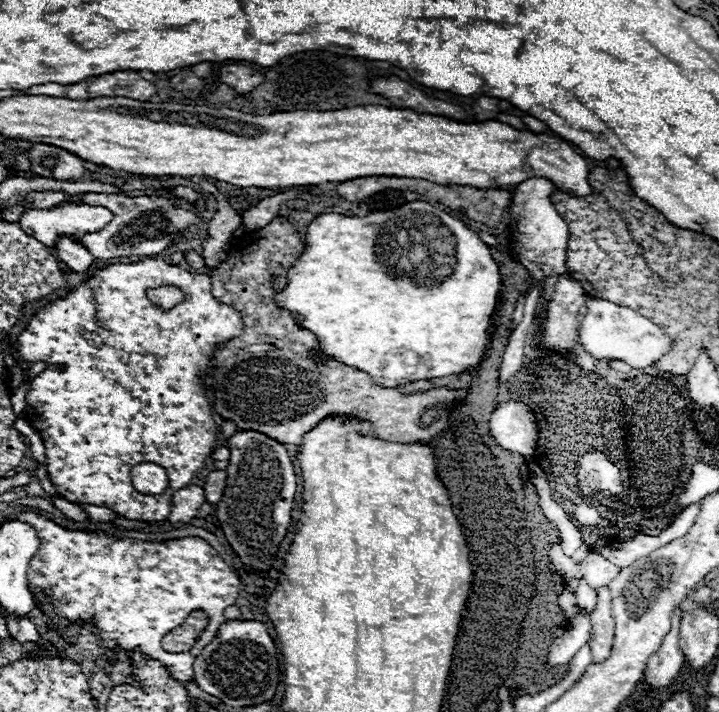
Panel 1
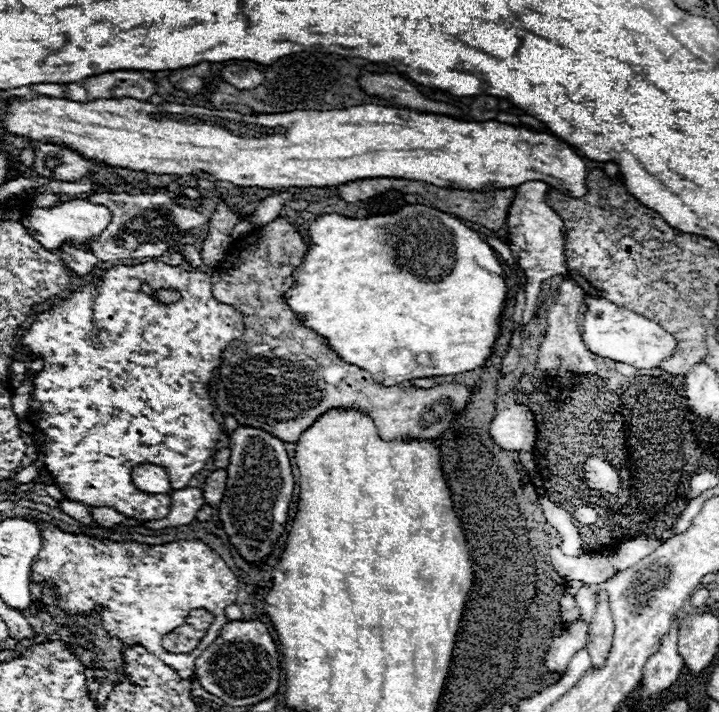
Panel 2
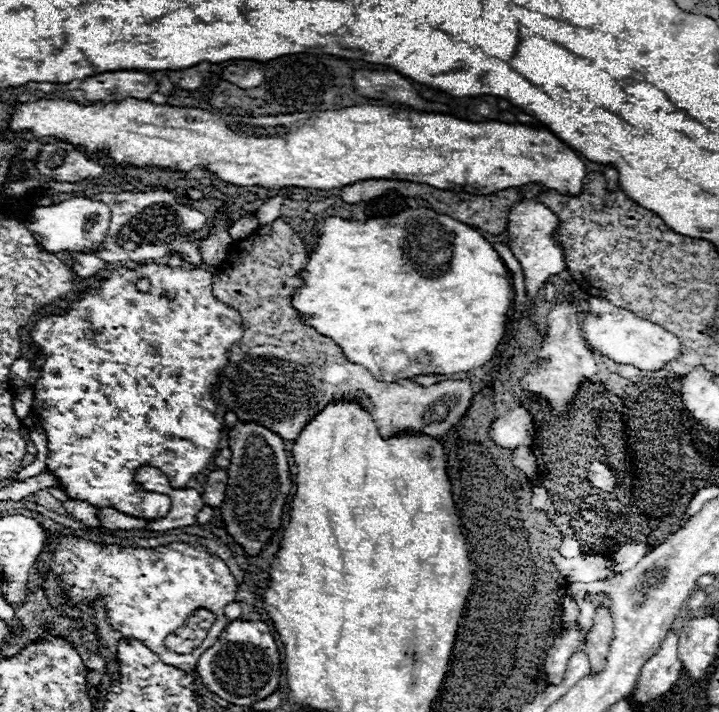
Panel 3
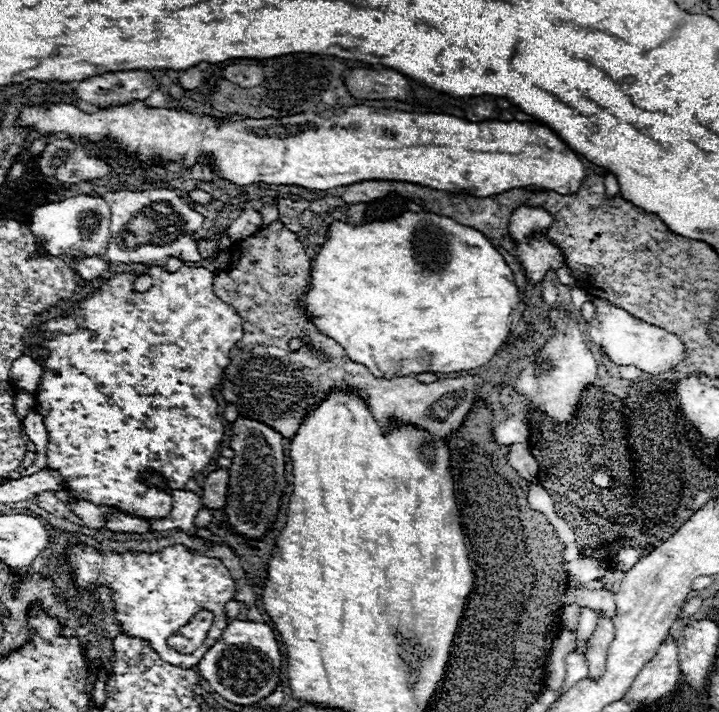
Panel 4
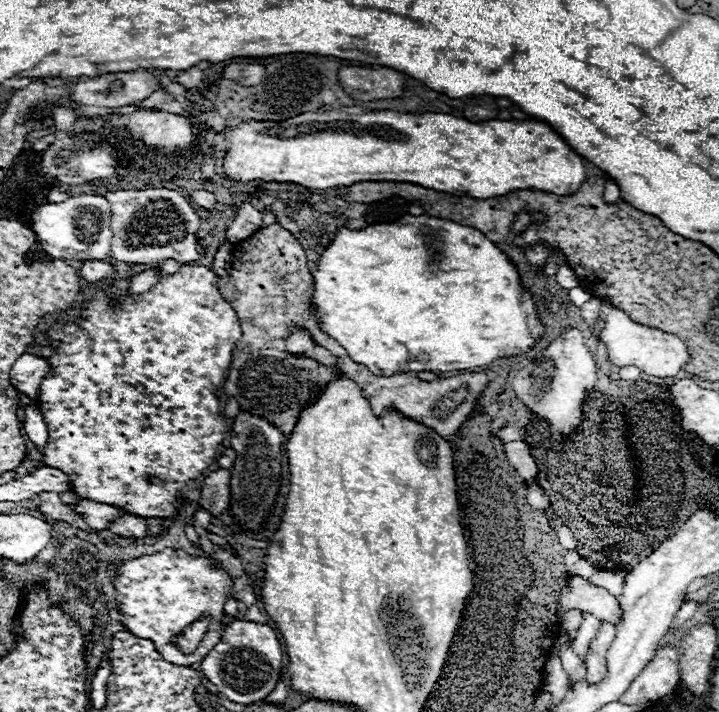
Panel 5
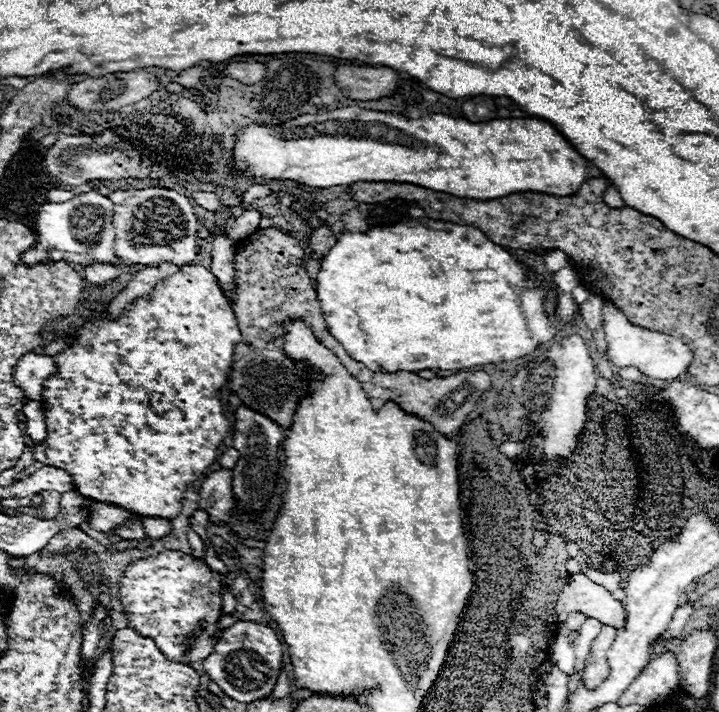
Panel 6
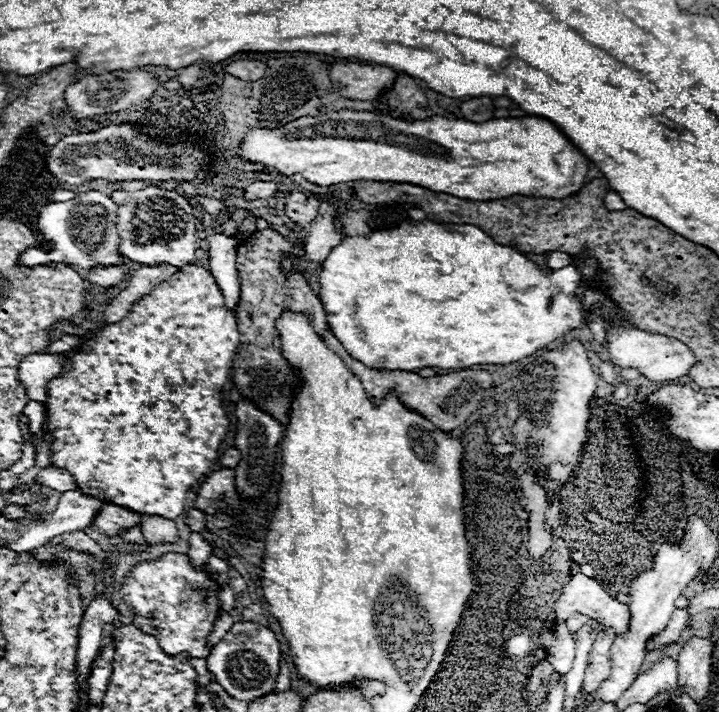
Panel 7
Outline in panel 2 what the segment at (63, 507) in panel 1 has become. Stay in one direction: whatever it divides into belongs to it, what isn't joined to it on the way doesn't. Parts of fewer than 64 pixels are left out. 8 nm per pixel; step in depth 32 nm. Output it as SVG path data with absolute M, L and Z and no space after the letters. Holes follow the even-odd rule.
M58 500L58 506L64 514L68 514L70 518L82 522L82 524L94 524L92 516L90 516L90 508L82 502L70 502L70 500Z

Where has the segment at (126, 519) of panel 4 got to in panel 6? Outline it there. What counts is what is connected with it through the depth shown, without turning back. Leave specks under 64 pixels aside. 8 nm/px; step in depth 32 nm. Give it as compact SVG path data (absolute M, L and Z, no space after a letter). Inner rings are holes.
M134 518L128 524L120 524L114 532L120 538L124 538L124 540L144 540L144 524L142 524L142 518Z

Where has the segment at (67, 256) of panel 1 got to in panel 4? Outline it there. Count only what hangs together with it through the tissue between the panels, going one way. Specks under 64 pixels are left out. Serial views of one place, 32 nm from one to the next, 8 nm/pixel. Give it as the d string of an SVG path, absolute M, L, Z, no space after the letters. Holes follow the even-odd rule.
M74 258L72 264L78 264L76 274L82 276L84 280L92 280L92 278L98 278L108 272L108 262L104 262L100 258Z

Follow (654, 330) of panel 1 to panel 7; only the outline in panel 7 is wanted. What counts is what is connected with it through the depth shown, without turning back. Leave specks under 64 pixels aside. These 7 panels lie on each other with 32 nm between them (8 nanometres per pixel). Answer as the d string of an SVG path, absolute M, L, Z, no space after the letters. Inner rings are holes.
M616 316L610 322L606 322L606 342L608 342L610 360L616 366L638 368L648 380L656 380L656 382L678 380L682 376L688 376L692 364L696 362L692 350L686 344L682 344L680 340L664 336L664 334L650 334L640 328L628 328Z

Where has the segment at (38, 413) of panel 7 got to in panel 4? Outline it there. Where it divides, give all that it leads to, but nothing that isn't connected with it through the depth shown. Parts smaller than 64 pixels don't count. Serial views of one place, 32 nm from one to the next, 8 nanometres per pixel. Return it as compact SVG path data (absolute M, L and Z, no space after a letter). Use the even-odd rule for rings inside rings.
M34 410L28 412L28 416L22 420L22 426L24 426L24 432L28 434L28 438L36 446L36 460L34 460L34 464L20 472L20 476L30 476L36 470L46 468L46 440L48 440L48 434L44 430L44 424L42 424L40 414L36 414Z

